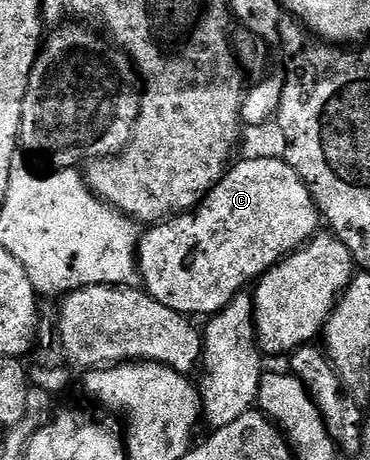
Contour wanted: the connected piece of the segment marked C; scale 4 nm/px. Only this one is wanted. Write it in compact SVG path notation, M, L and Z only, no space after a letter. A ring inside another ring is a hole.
M239 159L197 208L141 233L141 287L168 310L209 318L228 306L245 284L261 280L273 264L319 235L318 220L320 224L308 186L285 159Z

